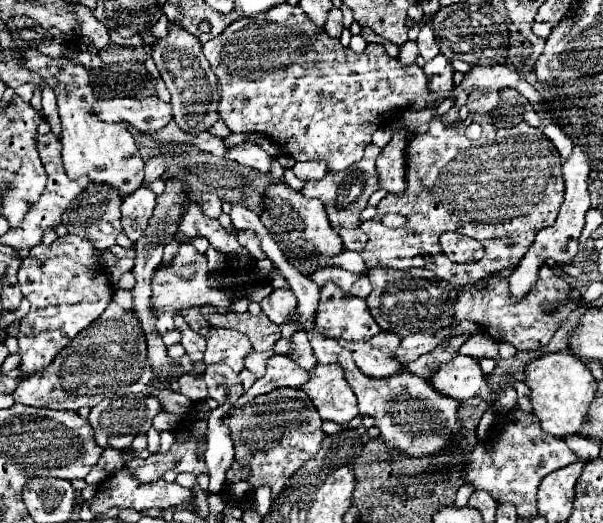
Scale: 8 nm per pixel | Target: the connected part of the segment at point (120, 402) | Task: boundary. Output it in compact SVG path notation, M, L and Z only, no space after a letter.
M126 395L126 397L116 397L116 399L102 399L96 407L90 411L90 425L94 427L96 433L96 443L100 447L112 447L112 449L126 449L130 447L132 439L138 433L146 433L152 427L152 419L162 411L162 405L156 397L146 397L146 395Z

